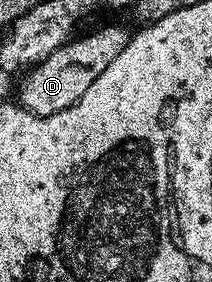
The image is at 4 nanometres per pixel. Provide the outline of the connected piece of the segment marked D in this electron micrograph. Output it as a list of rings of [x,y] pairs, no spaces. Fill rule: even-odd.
[[[106,25],[85,37],[77,36],[58,47],[45,61],[32,66],[23,74],[24,82],[20,85],[18,104],[21,109],[30,111],[39,117],[56,115],[58,111],[66,111],[66,107],[74,107],[78,99],[110,67],[111,63],[122,55],[123,48],[129,43],[129,30],[120,25]]]

